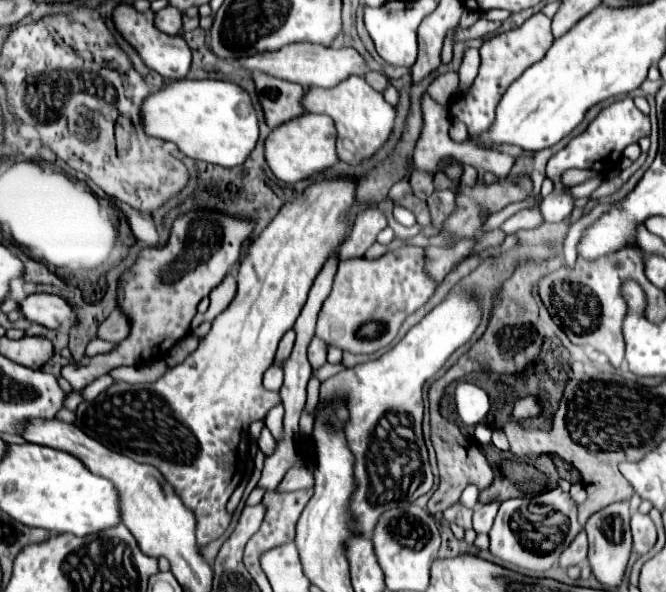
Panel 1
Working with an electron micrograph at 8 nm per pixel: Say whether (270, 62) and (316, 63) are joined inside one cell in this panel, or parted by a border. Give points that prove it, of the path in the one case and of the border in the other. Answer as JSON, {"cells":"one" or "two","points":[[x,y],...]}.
{"cells":"one","points":[[293,61]]}

